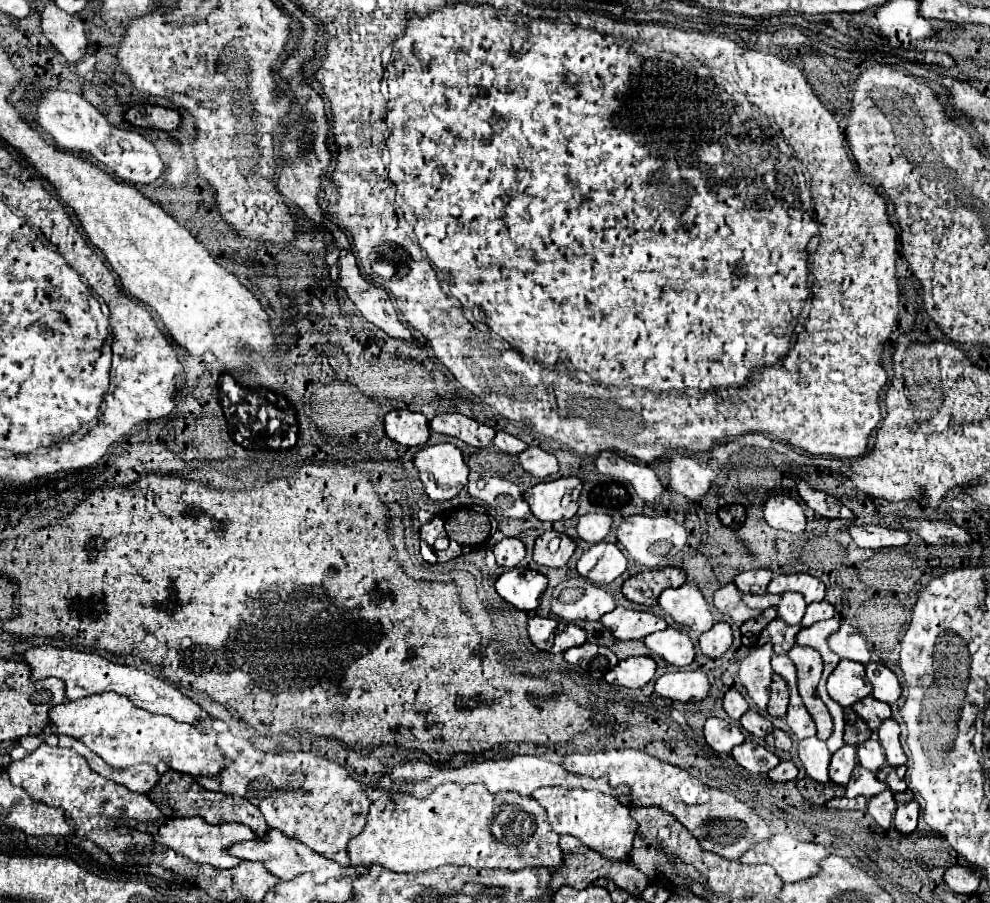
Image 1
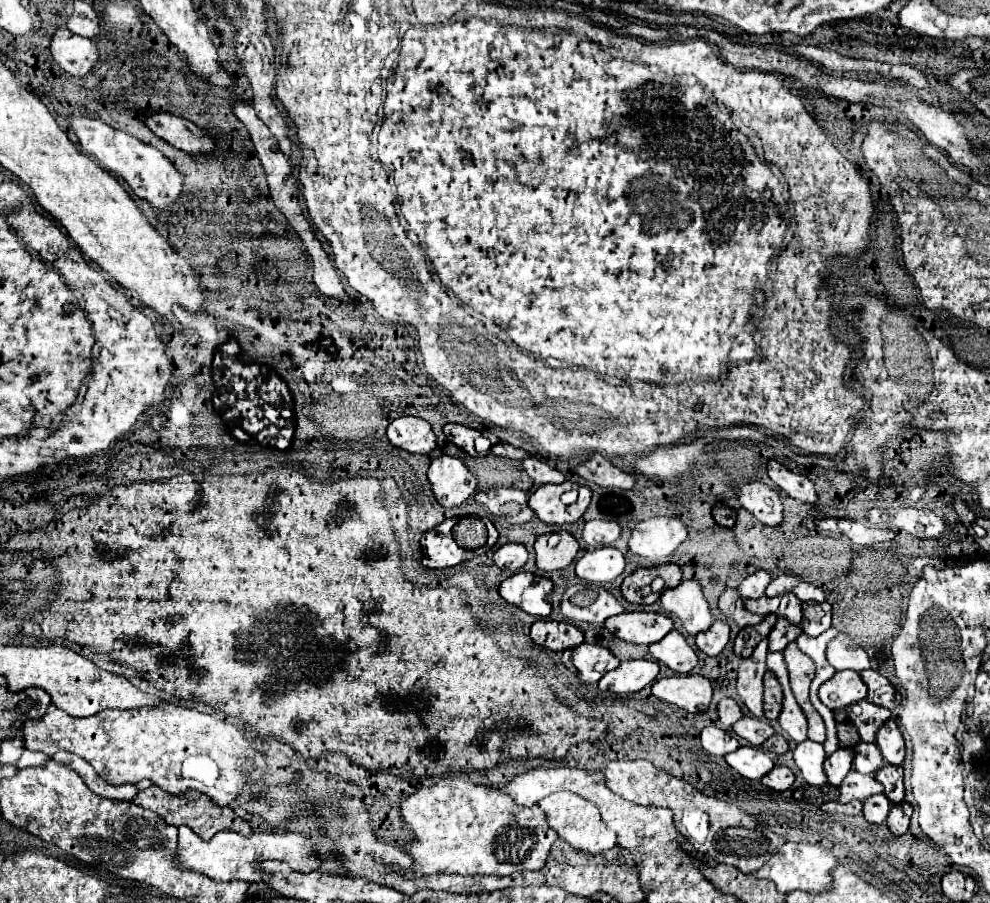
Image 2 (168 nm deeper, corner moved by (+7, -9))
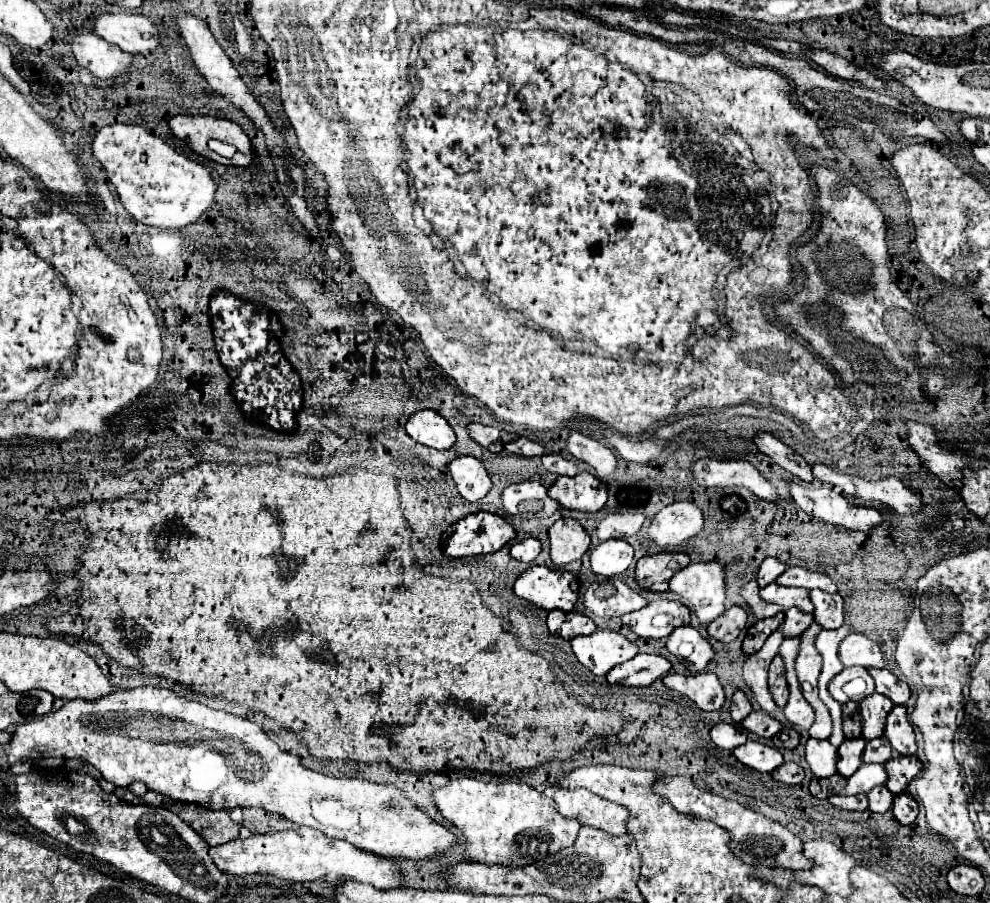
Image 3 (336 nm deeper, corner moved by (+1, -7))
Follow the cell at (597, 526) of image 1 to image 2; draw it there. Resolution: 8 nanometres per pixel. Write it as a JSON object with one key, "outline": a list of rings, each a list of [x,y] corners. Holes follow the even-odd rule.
{"outline":[[[587,521],[583,525],[583,541],[591,547],[605,547],[611,545],[621,533],[621,527],[615,521]]]}

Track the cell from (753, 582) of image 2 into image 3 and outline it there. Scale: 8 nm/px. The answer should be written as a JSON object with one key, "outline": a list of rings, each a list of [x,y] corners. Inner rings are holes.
{"outline":[[[767,557],[761,567],[759,567],[759,573],[757,573],[757,583],[759,587],[765,587],[769,583],[775,581],[775,577],[779,577],[783,571],[787,569],[787,565],[783,561],[779,561],[777,557]]]}

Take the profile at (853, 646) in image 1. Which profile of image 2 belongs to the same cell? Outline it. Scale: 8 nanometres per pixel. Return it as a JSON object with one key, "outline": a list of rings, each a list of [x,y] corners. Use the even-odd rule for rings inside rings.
{"outline":[[[839,633],[837,637],[833,637],[829,641],[827,659],[837,671],[843,671],[843,669],[853,669],[853,671],[871,669],[871,661],[869,661],[867,651],[863,647],[855,645],[845,633]]]}

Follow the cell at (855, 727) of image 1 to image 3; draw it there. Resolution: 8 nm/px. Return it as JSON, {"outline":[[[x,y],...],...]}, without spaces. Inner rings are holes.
{"outline":[[[843,705],[843,733],[845,737],[859,737],[861,735],[861,717],[855,705]]]}

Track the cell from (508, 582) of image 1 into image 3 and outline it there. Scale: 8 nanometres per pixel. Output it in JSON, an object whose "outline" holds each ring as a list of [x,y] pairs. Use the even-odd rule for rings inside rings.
{"outline":[[[533,565],[517,577],[513,589],[519,597],[535,603],[545,611],[571,611],[577,603],[579,587],[581,583],[577,575],[569,571]]]}

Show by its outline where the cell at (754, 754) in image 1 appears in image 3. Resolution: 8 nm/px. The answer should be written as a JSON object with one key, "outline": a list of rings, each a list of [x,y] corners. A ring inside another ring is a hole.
{"outline":[[[747,741],[747,743],[739,745],[733,753],[743,765],[757,769],[761,773],[771,773],[773,769],[777,769],[783,763],[783,755],[779,749],[763,745],[759,741]]]}

